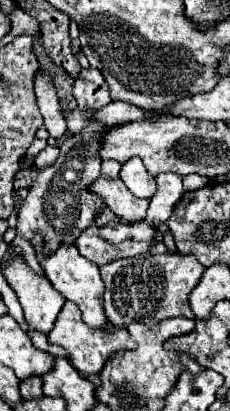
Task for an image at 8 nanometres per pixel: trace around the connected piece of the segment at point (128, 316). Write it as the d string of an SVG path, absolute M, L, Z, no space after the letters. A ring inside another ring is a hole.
M174 253L174 255L140 255L140 257L130 257L130 259L118 259L118 261L112 261L104 267L100 267L100 273L102 273L102 281L106 285L106 291L104 291L104 313L110 321L114 321L114 325L120 325L120 327L126 327L134 321L140 321L140 323L146 323L146 325L152 325L152 323L160 323L162 319L168 319L168 317L188 317L188 319L194 319L194 313L190 309L190 303L188 303L188 295L190 291L198 285L200 277L204 275L204 265L194 257L194 255L180 255L180 253Z

